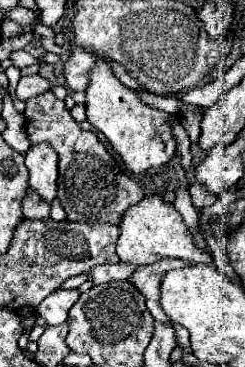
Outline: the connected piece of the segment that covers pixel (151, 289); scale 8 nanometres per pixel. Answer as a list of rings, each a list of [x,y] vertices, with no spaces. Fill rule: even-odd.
[[[160,259],[156,265],[136,267],[128,279],[134,287],[138,287],[144,293],[146,307],[156,321],[168,321],[168,317],[164,315],[164,311],[160,307],[160,283],[162,283],[162,275],[166,275],[168,271],[172,271],[176,267],[184,267],[184,263],[178,259],[174,259],[174,261]]]

